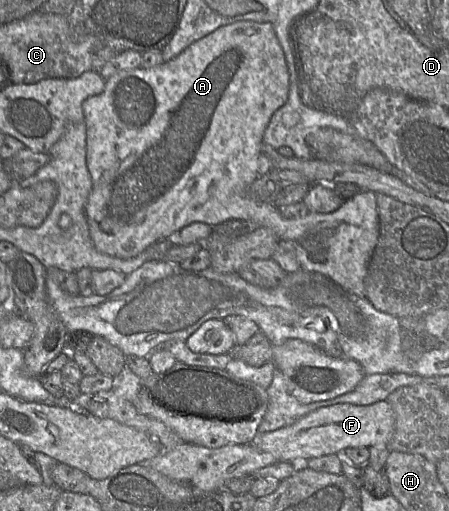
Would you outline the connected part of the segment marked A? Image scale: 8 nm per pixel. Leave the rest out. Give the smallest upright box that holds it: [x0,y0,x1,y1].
[82,21,379,298]

